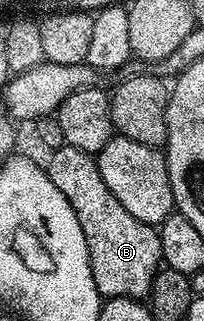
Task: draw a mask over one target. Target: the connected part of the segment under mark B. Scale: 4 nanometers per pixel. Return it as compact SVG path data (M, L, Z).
M67 146L53 149L49 156L50 161L44 164L45 170L56 190L64 194L79 218L84 238L87 239L92 278L100 296L149 297L154 278L163 263L158 228L140 222L140 218L132 218L132 214L120 206L112 190L108 190L98 169L98 161L91 153Z

